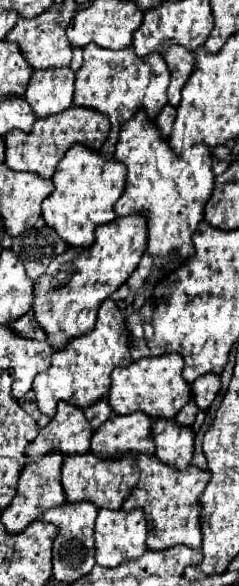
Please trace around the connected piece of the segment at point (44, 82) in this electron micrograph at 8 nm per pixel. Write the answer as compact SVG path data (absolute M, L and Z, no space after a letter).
M71 67L33 71L25 99L37 117L55 115L73 105L73 81L75 73Z

